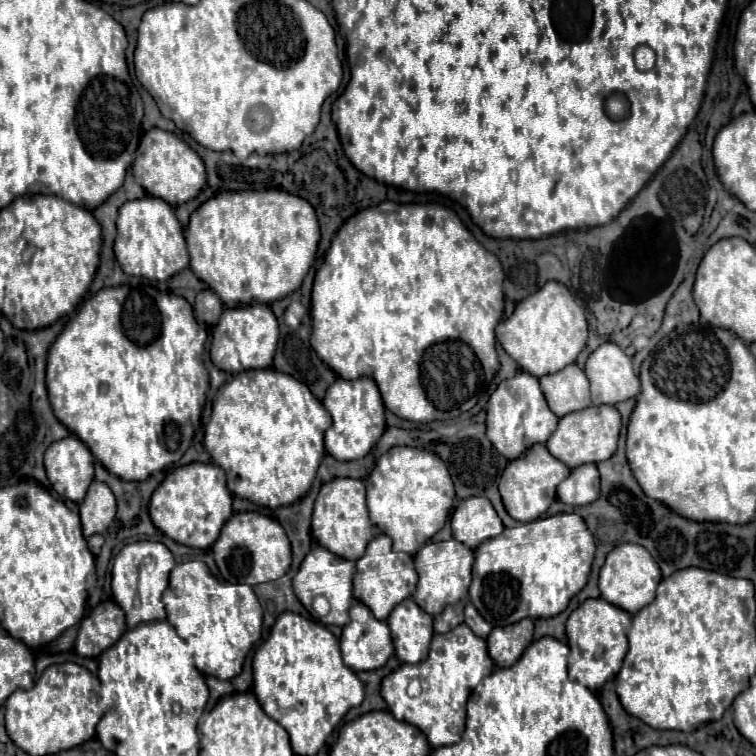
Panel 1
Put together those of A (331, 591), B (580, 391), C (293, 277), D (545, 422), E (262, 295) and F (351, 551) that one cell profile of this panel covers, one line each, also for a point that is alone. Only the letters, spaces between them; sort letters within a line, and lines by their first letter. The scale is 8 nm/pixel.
A
B
C E
D
F

